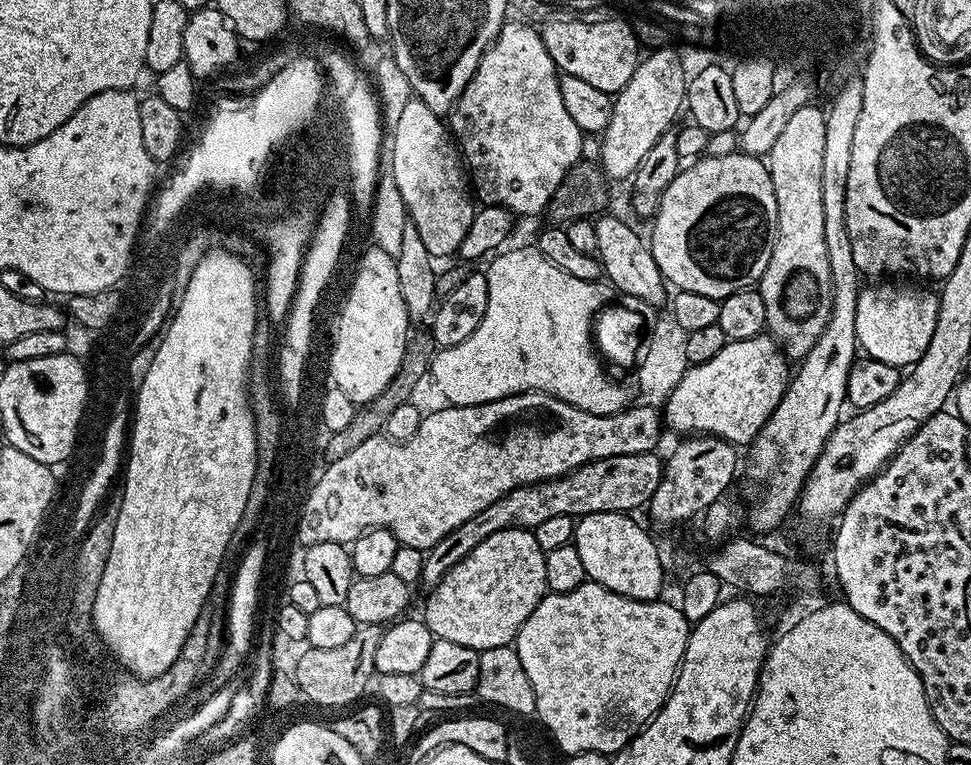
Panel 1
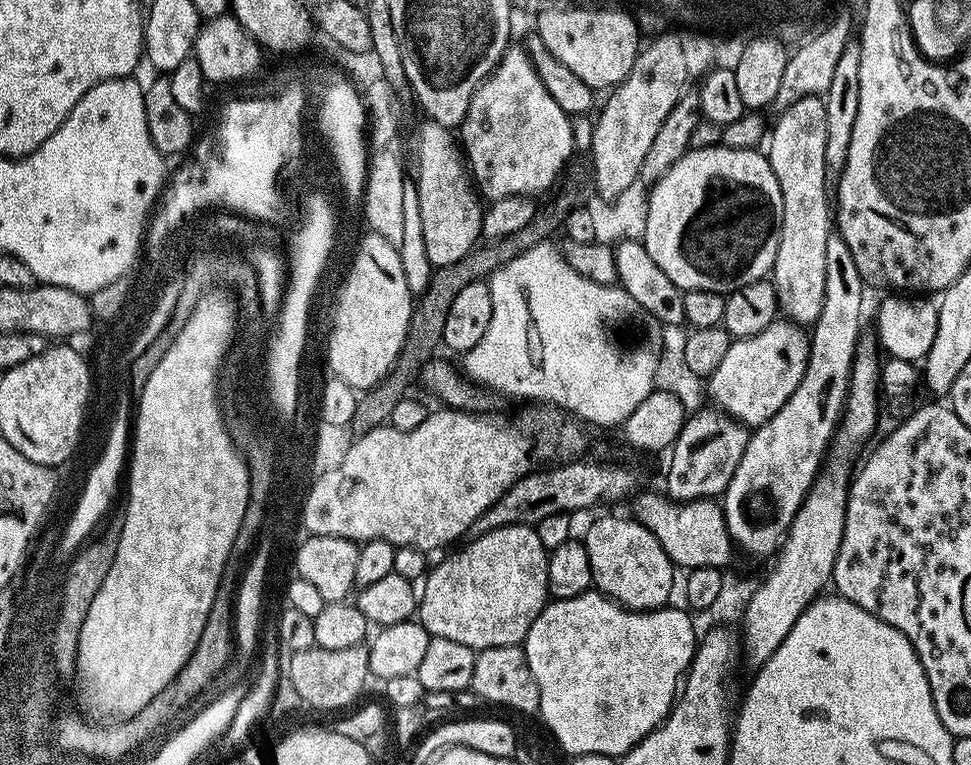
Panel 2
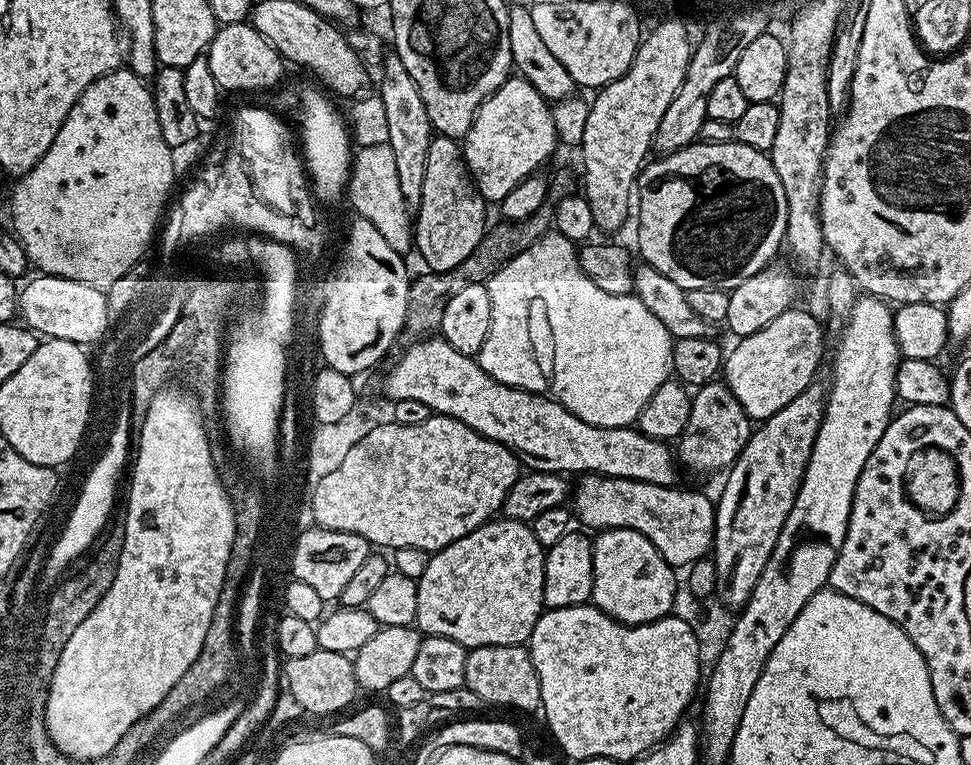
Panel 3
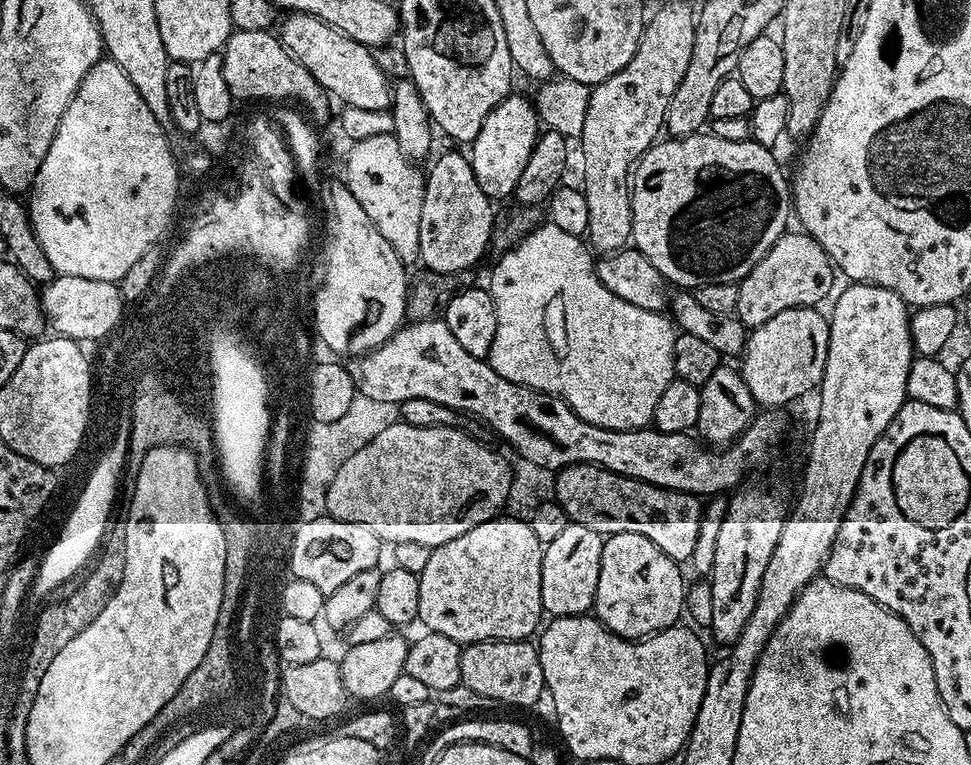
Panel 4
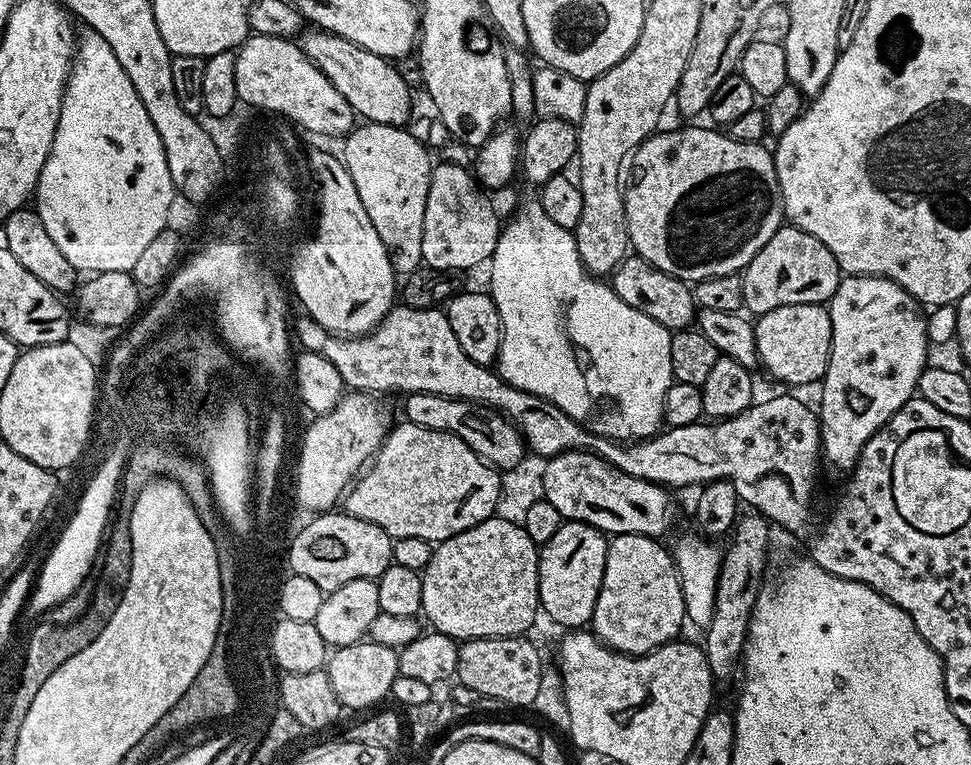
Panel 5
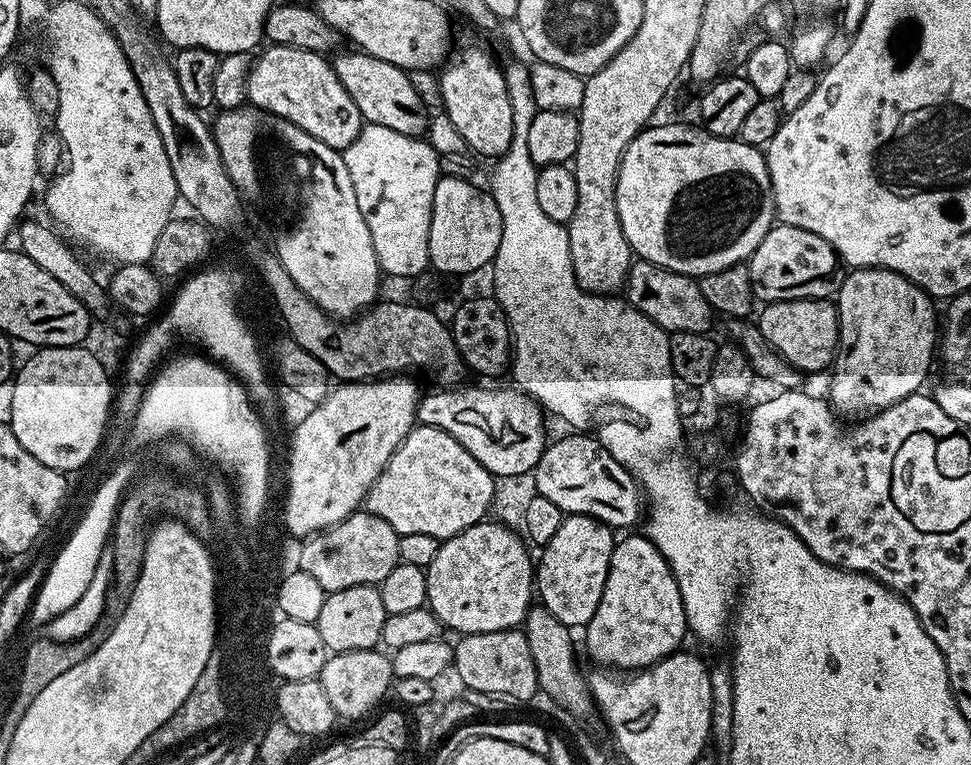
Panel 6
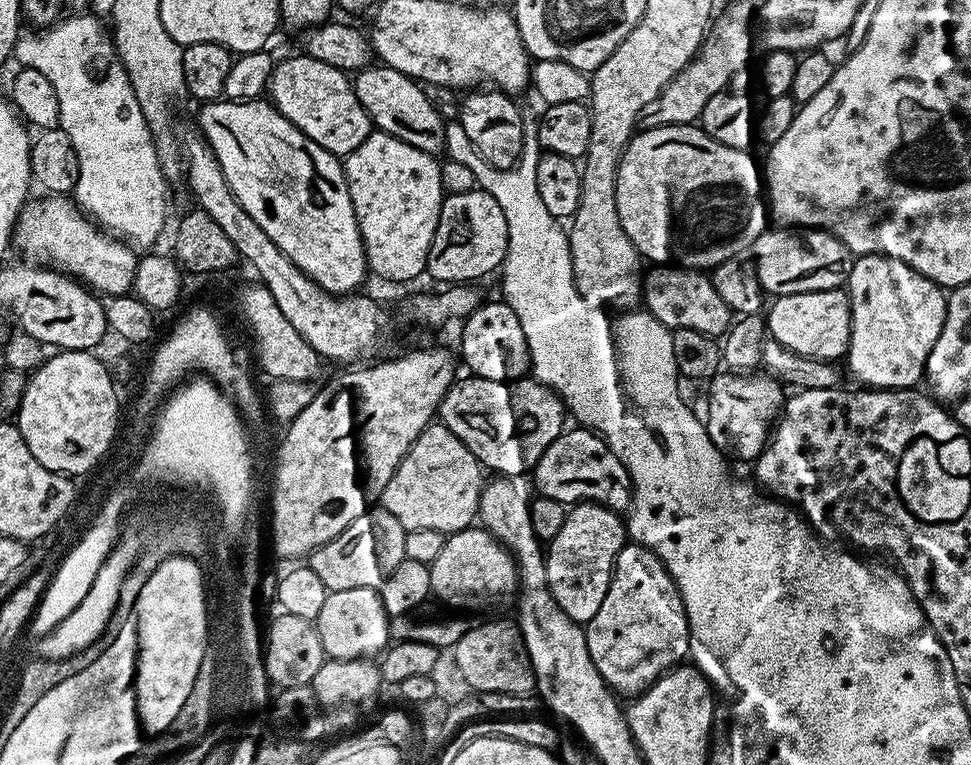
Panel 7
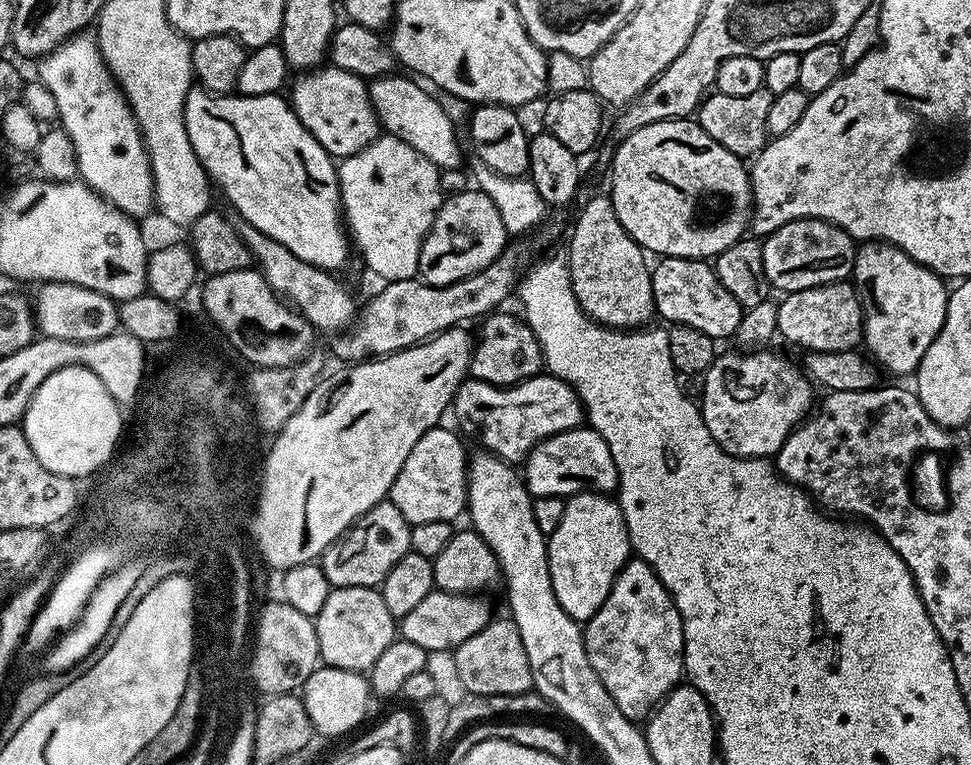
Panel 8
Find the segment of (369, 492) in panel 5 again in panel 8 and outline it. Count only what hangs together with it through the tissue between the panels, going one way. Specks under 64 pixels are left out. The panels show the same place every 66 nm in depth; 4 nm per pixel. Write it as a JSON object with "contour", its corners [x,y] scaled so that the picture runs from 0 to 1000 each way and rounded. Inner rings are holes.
{"contour":[[[457,558],[439,562],[439,567],[426,578],[422,599],[414,604],[414,614],[410,614],[410,625],[406,625],[404,631],[403,656],[410,661],[410,667],[414,667],[421,686],[452,680],[469,681],[469,675],[473,669],[475,673],[482,658],[483,597],[478,596],[479,576],[469,563],[465,566]]]}

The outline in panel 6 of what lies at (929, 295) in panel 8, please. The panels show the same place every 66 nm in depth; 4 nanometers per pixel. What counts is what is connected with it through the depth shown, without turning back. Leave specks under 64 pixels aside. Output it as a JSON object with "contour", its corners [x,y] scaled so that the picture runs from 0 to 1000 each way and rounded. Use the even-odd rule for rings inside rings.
{"contour":[[[878,350],[866,369],[859,396],[865,422],[865,447],[856,482],[855,527],[858,535],[866,545],[874,544],[874,550],[885,552],[901,539],[921,531],[921,525],[929,520],[944,516],[956,492],[960,459],[966,455],[966,424],[964,429],[961,388],[924,356],[911,350]]]}

